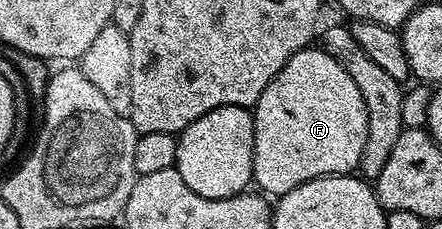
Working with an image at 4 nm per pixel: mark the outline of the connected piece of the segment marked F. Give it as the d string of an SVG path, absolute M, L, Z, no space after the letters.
M309 47L298 51L270 79L266 91L256 100L252 109L254 119L254 163L252 179L261 194L273 193L279 199L285 193L294 191L307 181L319 177L352 175L359 170L362 147L366 147L366 103L362 103L362 91L354 84L354 79L346 75L342 63L334 59L326 50Z

